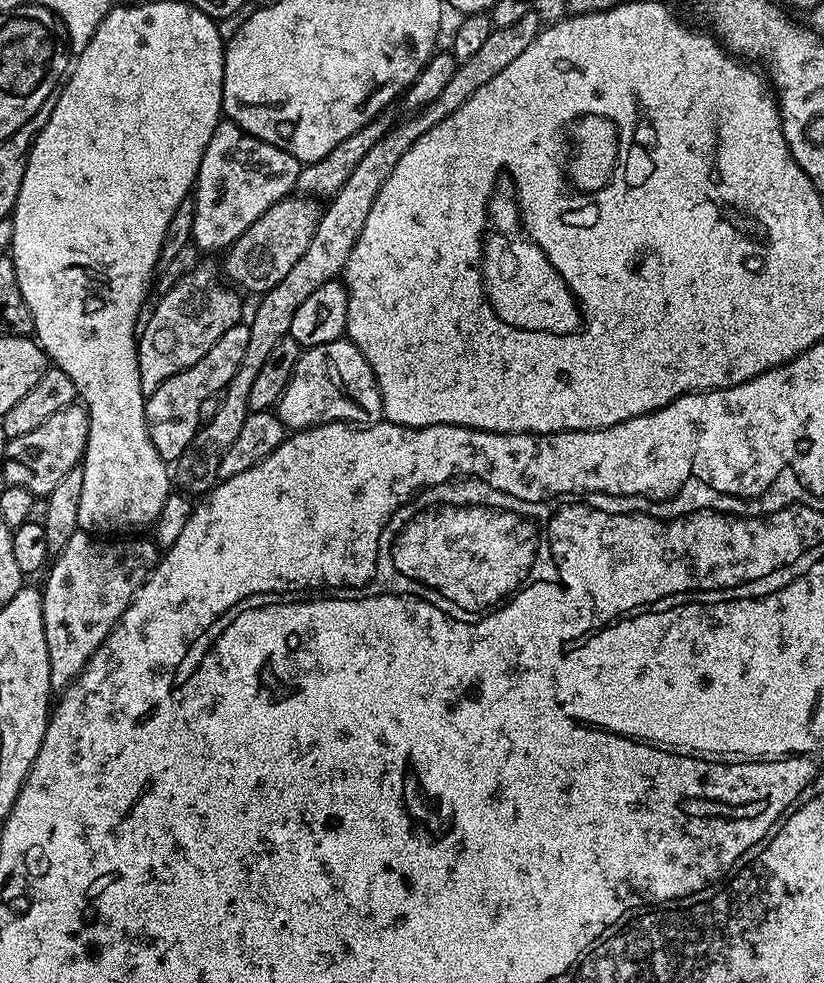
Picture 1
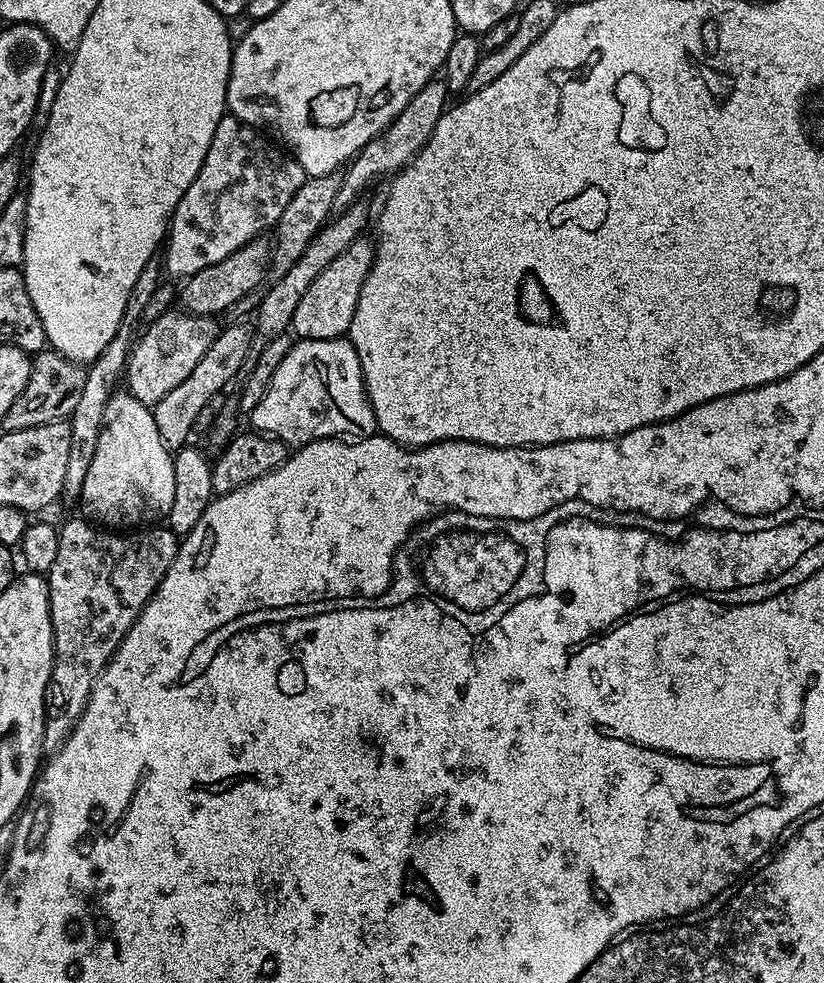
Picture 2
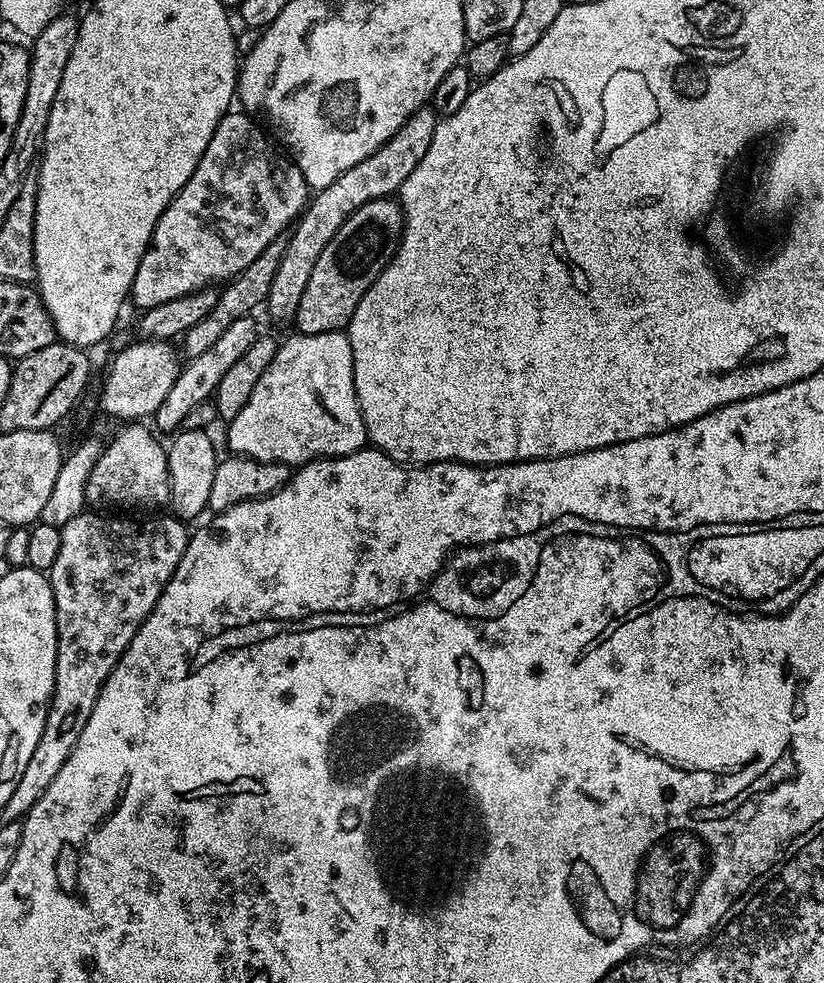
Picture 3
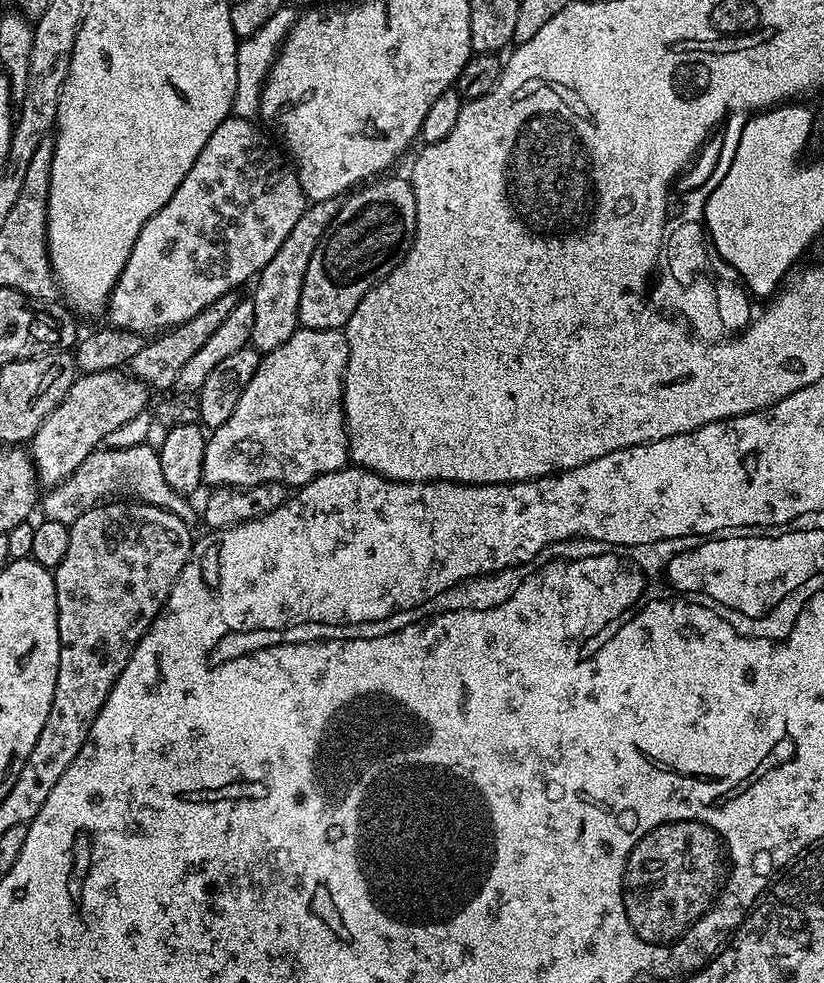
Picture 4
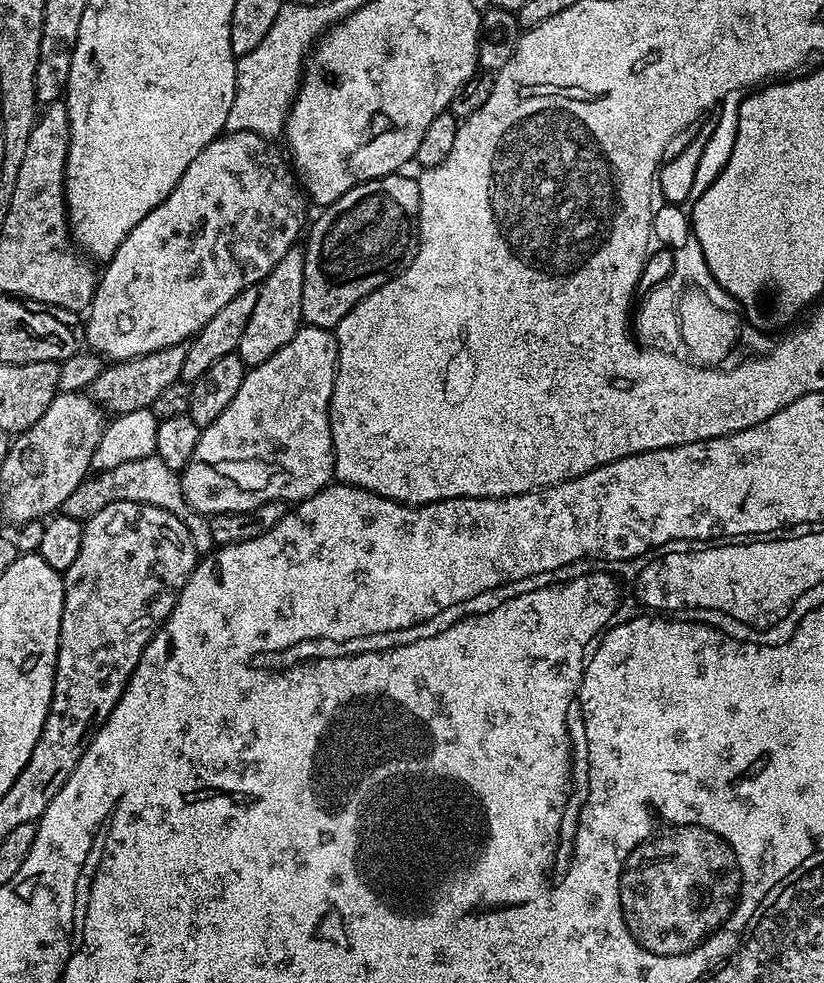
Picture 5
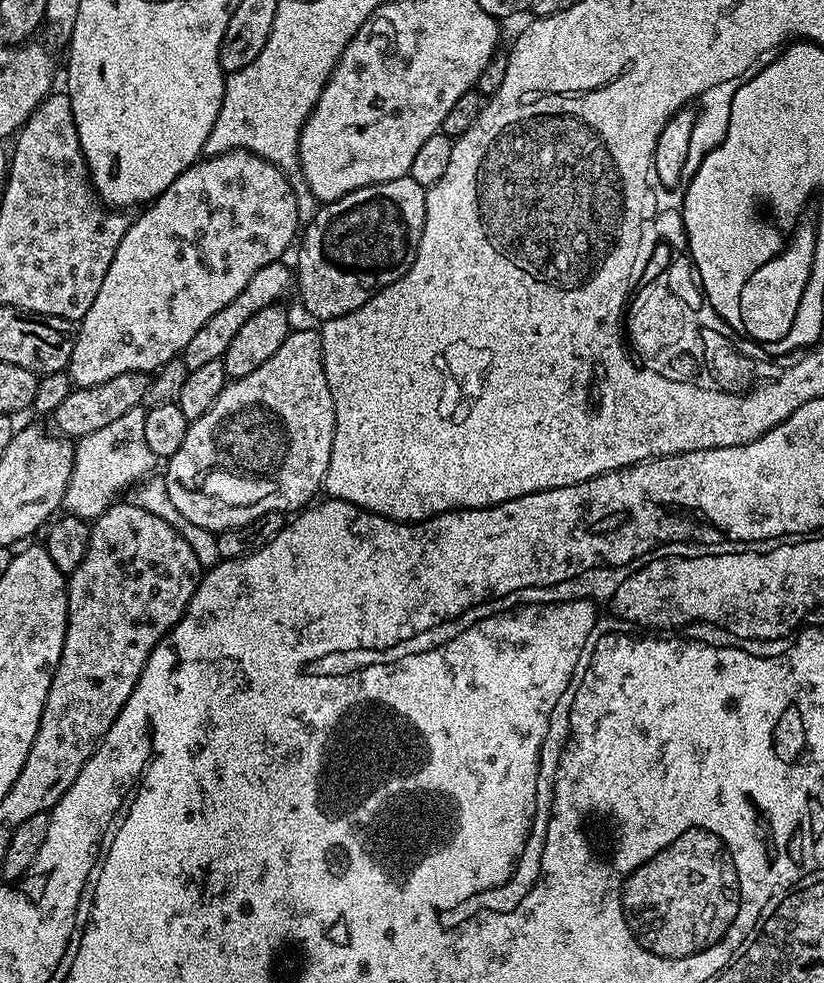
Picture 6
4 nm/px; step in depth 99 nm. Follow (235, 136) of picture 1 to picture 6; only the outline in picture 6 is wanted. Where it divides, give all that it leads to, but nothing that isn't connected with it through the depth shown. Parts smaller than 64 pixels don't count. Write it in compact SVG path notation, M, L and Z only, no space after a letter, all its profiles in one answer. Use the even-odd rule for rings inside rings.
M235 148L233 152L223 152L217 156L197 160L141 212L144 213L137 220L133 219L129 223L122 242L118 242L114 262L110 262L110 270L106 270L106 278L102 278L102 287L98 289L98 298L94 298L94 306L90 306L90 310L86 310L84 319L79 321L76 345L70 354L66 369L69 381L77 388L98 386L98 382L110 382L110 378L118 378L118 374L127 372L152 374L166 362L177 359L183 353L186 342L190 342L190 338L194 338L194 334L198 334L198 330L202 330L202 326L206 326L206 322L210 322L210 318L214 318L214 314L218 314L218 310L222 310L226 302L234 302L234 298L238 298L238 293L245 288L246 282L250 282L250 278L254 278L254 274L258 274L262 266L277 263L283 257L280 255L291 244L293 247L302 224L292 180L278 166L244 148Z

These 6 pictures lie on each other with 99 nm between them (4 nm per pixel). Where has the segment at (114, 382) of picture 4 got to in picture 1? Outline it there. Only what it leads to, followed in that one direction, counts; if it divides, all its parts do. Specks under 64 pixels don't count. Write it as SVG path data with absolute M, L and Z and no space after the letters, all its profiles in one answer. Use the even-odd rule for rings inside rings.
M198 265L193 272L186 273L157 302L148 325L146 325L147 320L143 325L138 336L138 351L140 353L140 385L145 397L154 394L158 386L162 386L168 378L194 366L218 342L218 338L226 334L226 330L241 323L241 293L229 287L218 272L217 276L210 265Z

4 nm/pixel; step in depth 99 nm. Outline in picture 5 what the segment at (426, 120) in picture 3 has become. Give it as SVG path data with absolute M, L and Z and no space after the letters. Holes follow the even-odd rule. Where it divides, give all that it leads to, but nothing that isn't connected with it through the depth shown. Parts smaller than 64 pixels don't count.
M294 246L282 254L282 262L270 270L270 274L264 280L261 280L258 287L258 302L254 306L254 314L246 322L246 330L242 330L242 338L238 342L236 352L242 358L242 362L248 368L258 366L266 362L294 334L300 331L304 315L302 314L302 286L304 285L304 248Z

